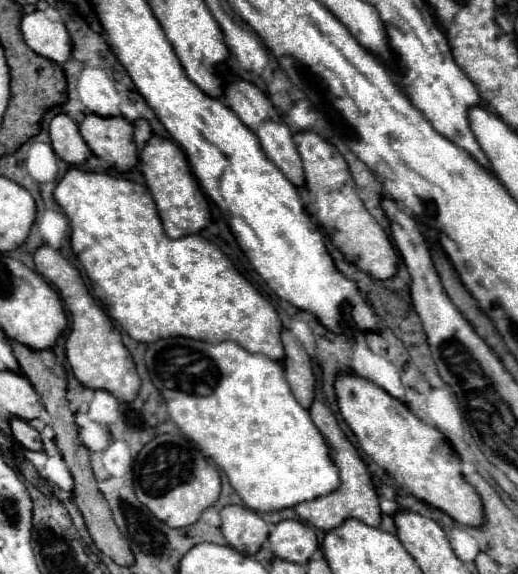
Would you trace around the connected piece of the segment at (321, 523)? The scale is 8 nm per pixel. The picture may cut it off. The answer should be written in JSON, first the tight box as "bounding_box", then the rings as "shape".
{"bounding_box":[294,402,382,532],"shape":[[[314,402],[312,408],[310,408],[310,416],[312,416],[312,422],[316,424],[316,428],[322,432],[322,436],[326,438],[326,442],[330,444],[330,450],[332,450],[332,458],[336,462],[336,466],[340,468],[340,488],[336,492],[330,492],[326,496],[320,496],[316,500],[310,500],[310,502],[302,502],[298,504],[294,510],[296,514],[306,520],[308,524],[316,526],[318,530],[322,532],[330,532],[338,526],[342,526],[348,518],[356,518],[368,526],[374,526],[378,528],[380,526],[380,520],[382,520],[382,512],[380,512],[380,504],[378,504],[378,494],[374,490],[374,484],[370,480],[370,474],[368,474],[368,468],[366,464],[362,462],[362,458],[358,456],[356,448],[348,442],[348,438],[344,436],[344,432],[340,430],[334,414],[330,412],[330,408],[326,408],[322,402]]]}

